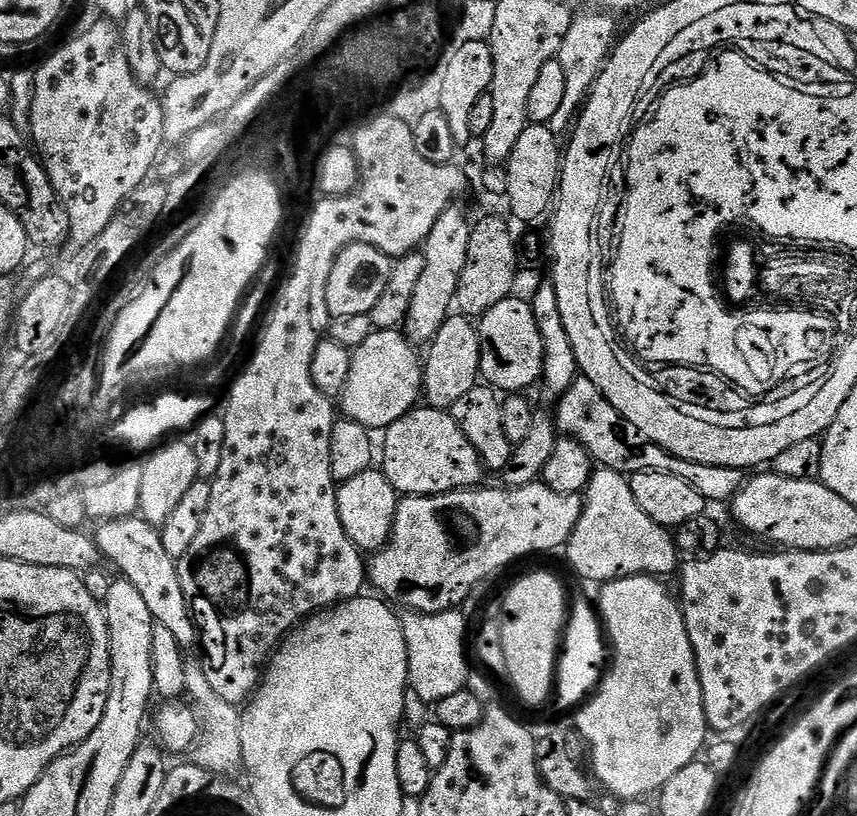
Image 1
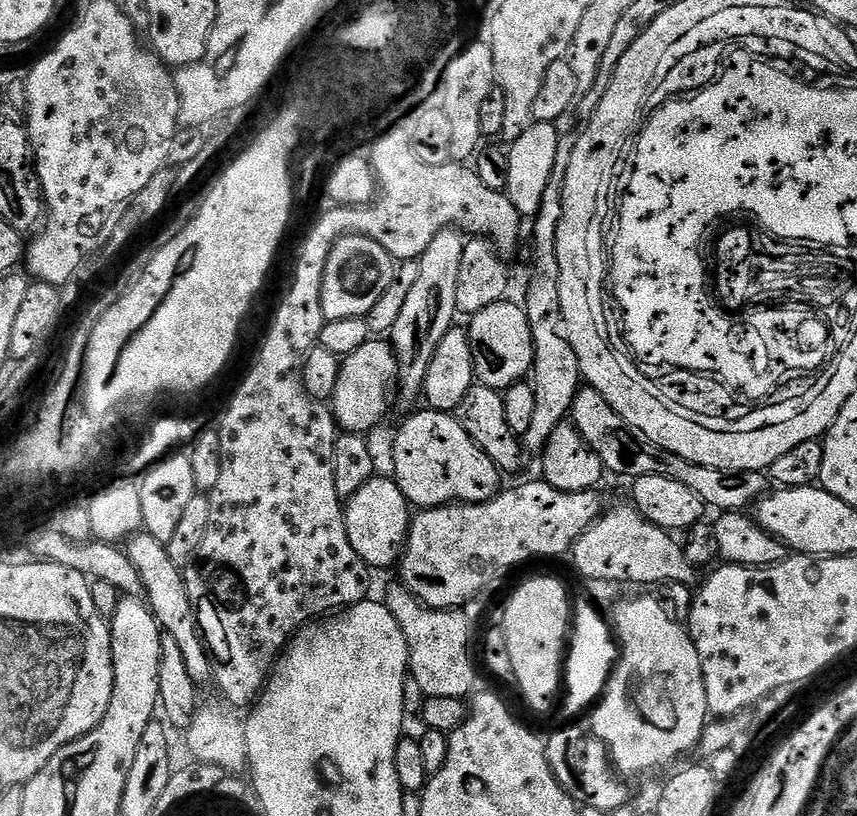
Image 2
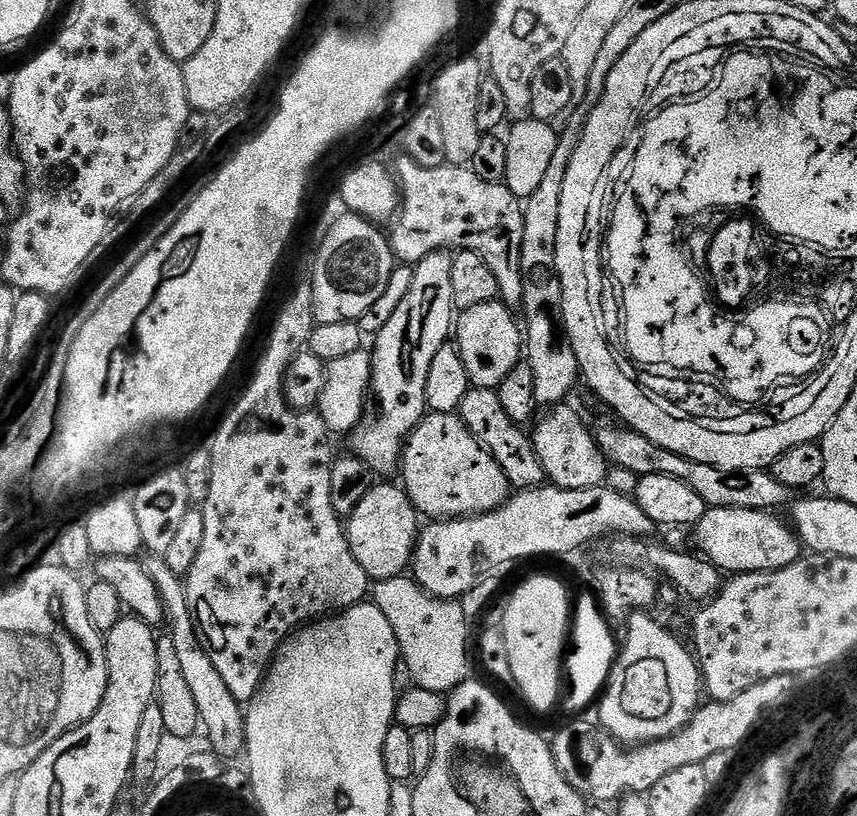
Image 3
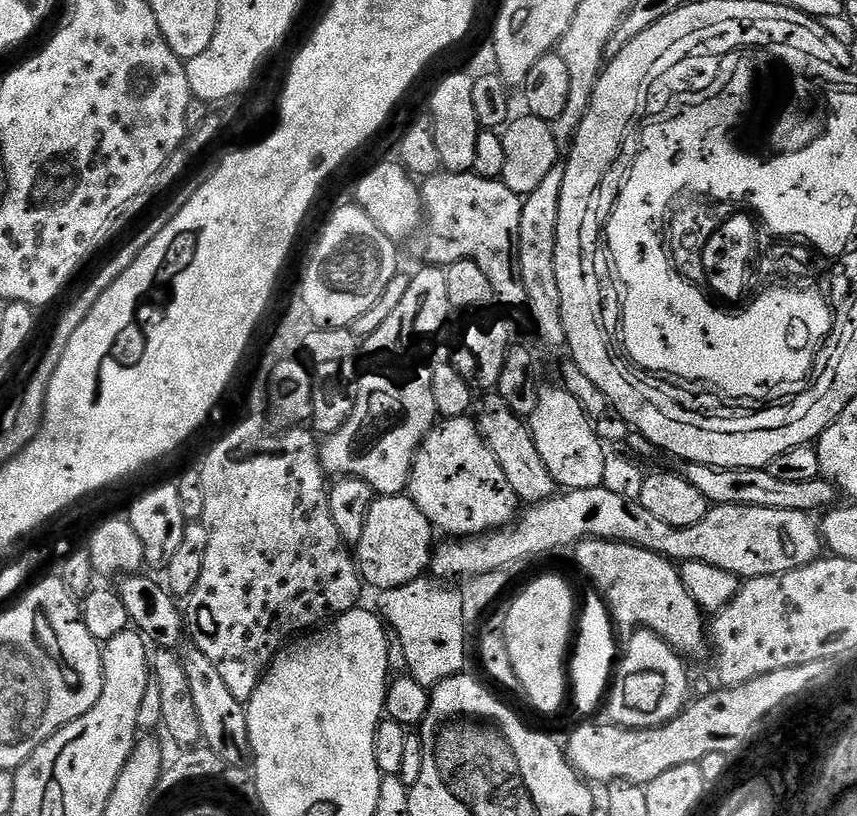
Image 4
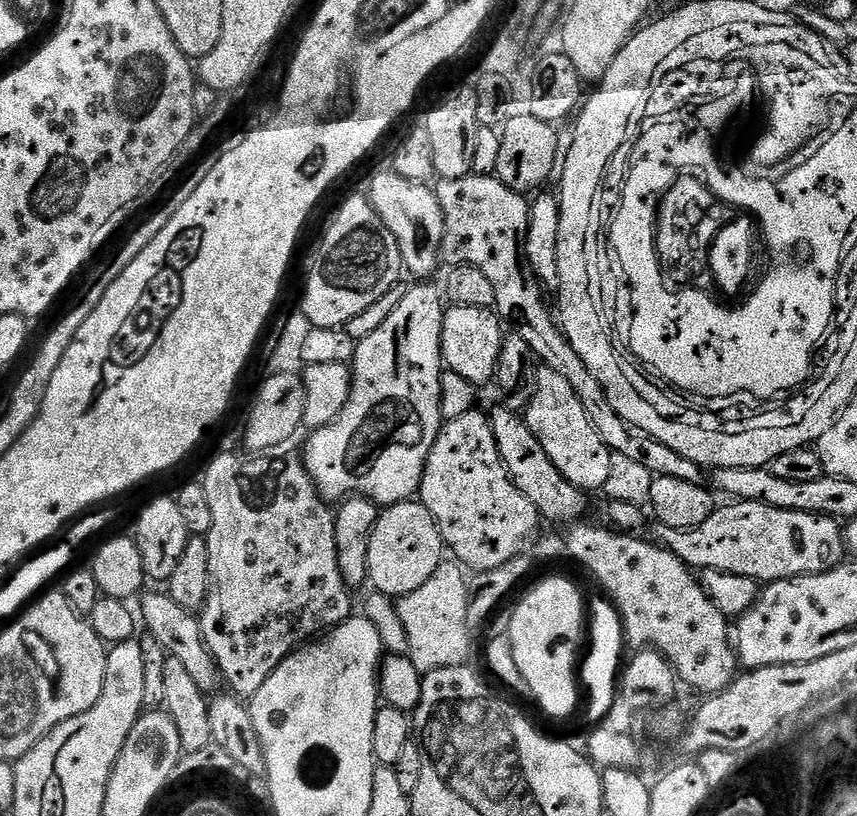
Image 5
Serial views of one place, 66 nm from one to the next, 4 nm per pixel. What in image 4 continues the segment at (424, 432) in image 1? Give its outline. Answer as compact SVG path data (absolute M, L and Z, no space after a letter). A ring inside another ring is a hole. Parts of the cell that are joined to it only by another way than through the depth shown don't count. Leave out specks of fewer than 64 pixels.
M459 416L453 420L441 419L428 433L416 452L406 492L418 510L426 514L433 529L440 531L441 528L448 538L474 538L507 528L517 519L522 508L522 501L514 494L506 474L502 474L502 466L498 466L498 458L490 454L490 446L482 438L475 419L468 416Z

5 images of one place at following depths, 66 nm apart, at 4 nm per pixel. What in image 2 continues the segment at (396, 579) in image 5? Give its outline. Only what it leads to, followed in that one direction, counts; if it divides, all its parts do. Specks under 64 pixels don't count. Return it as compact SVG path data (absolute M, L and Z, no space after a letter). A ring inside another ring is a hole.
M381 474L373 475L353 496L347 497L344 510L346 534L350 538L350 546L354 546L354 554L368 564L369 569L388 568L399 561L404 543L408 541L410 523L410 505L396 485L395 479L388 480Z

